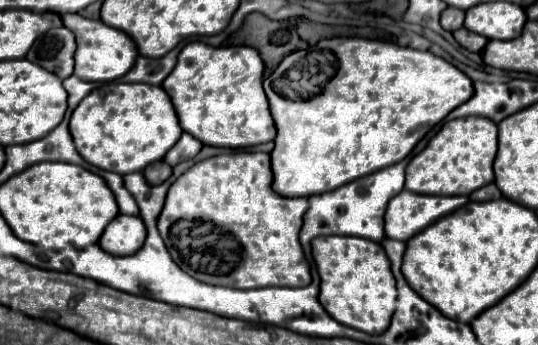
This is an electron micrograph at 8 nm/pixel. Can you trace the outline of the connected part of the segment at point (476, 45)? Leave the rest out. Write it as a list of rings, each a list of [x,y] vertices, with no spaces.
[[[467,28],[455,30],[453,36],[455,36],[455,40],[457,40],[463,48],[467,48],[469,52],[481,52],[481,50],[485,48],[485,44],[487,44],[487,38],[485,38],[485,36],[479,36],[479,34],[475,34],[475,32],[469,32]]]

